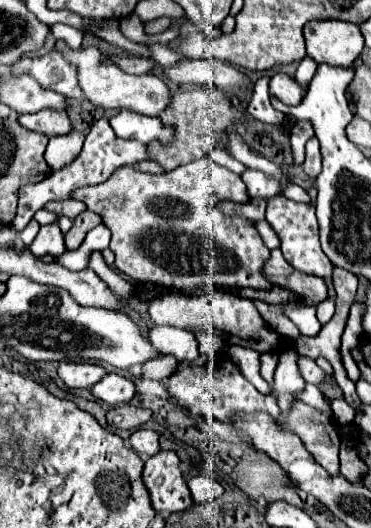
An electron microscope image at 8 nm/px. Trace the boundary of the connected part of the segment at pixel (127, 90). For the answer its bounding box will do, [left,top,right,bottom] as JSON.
[54,40,172,116]

